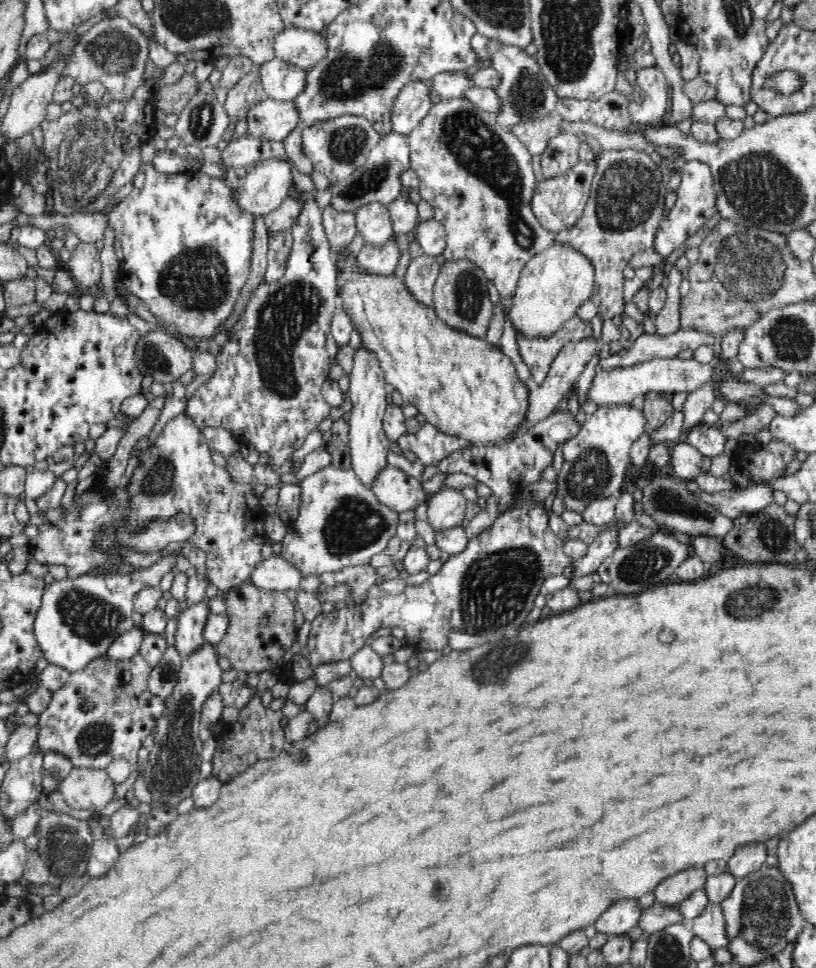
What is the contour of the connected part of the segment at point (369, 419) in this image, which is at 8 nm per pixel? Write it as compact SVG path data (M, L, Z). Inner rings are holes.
M362 343L356 348L354 366L352 366L352 374L349 379L350 391L348 395L351 399L352 410L348 420L348 440L350 455L352 455L352 470L371 488L373 478L387 464L386 455L390 443L383 431L383 416L387 408L385 400L389 393L389 385L376 351L368 349Z

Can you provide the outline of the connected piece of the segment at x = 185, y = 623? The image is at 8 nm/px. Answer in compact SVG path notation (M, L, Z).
M206 601L187 606L179 616L176 633L174 634L174 648L183 659L196 652L202 644L203 628L206 617L210 614Z

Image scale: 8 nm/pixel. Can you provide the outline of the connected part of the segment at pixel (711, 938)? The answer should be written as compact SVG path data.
M709 902L689 925L695 937L709 944L712 950L726 948L725 920L719 904Z

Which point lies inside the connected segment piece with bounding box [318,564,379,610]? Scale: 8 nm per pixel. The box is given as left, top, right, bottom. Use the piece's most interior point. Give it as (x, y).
(358, 580)

